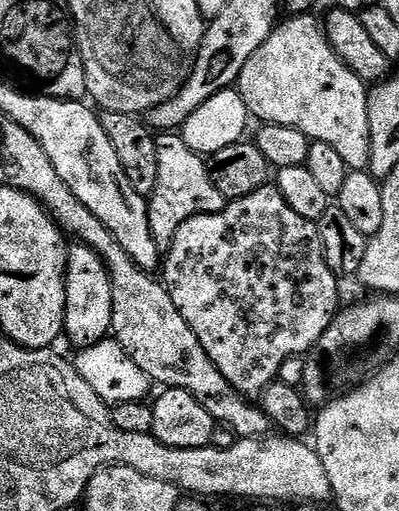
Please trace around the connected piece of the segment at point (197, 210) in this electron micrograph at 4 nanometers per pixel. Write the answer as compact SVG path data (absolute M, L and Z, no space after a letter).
M165 132L157 138L159 174L149 204L149 223L158 247L168 247L175 232L196 214L214 214L223 209L227 200L215 188L209 175L206 159L197 154L181 139L180 133Z

